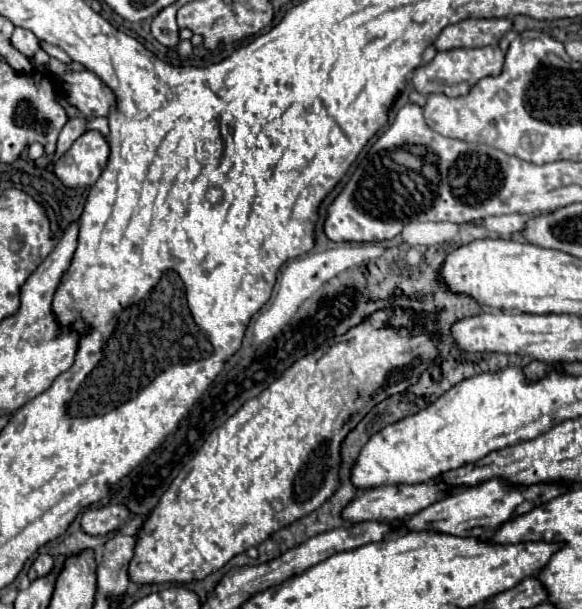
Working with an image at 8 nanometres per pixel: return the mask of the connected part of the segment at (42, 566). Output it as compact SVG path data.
M40 553L40 555L36 557L36 561L32 563L32 567L30 567L30 571L28 571L28 577L30 577L30 579L44 577L44 575L50 573L50 569L52 569L52 557L50 557L48 553Z

